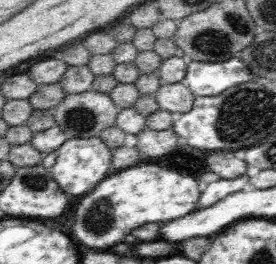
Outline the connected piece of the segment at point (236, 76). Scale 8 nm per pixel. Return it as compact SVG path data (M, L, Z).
M233 57L222 62L188 61L184 84L195 96L212 97L248 81L254 81L254 74Z

